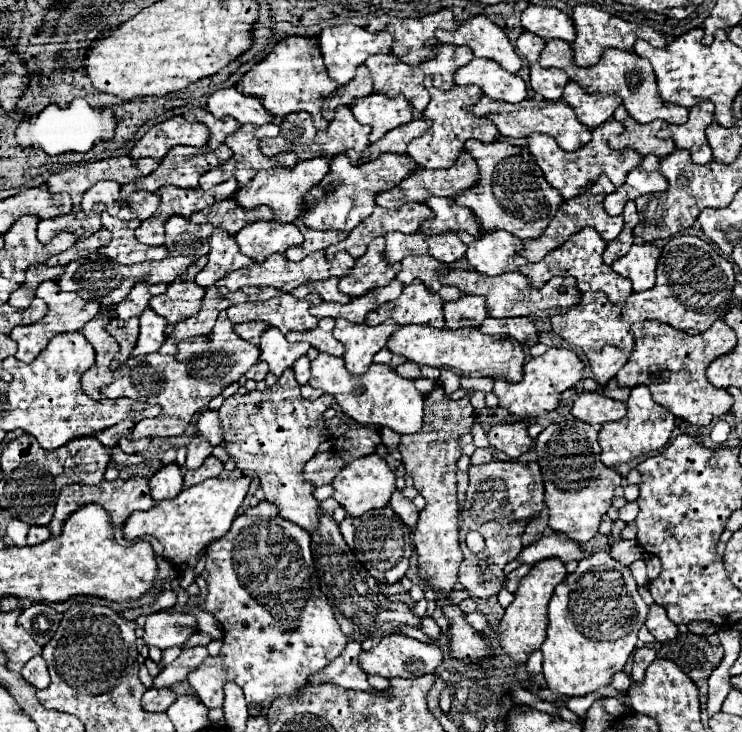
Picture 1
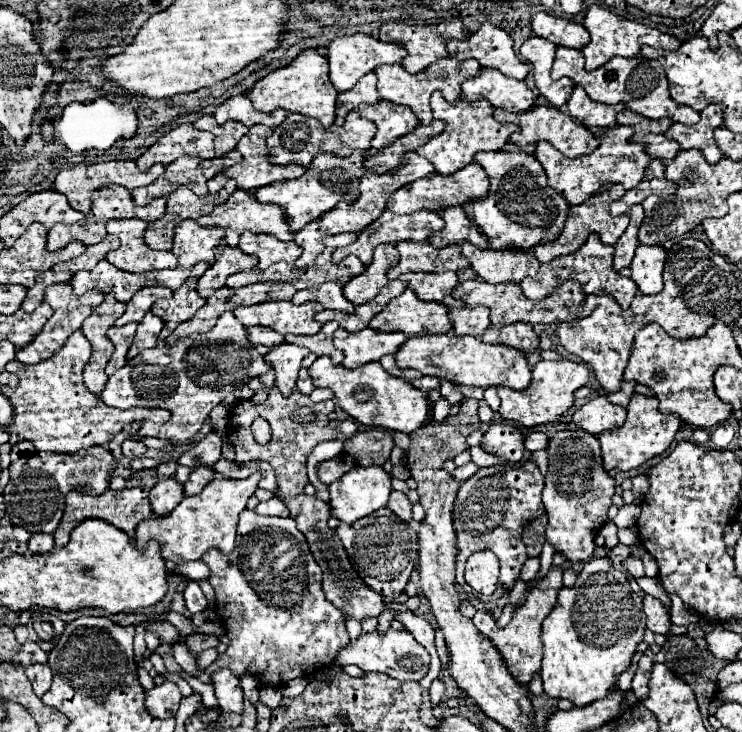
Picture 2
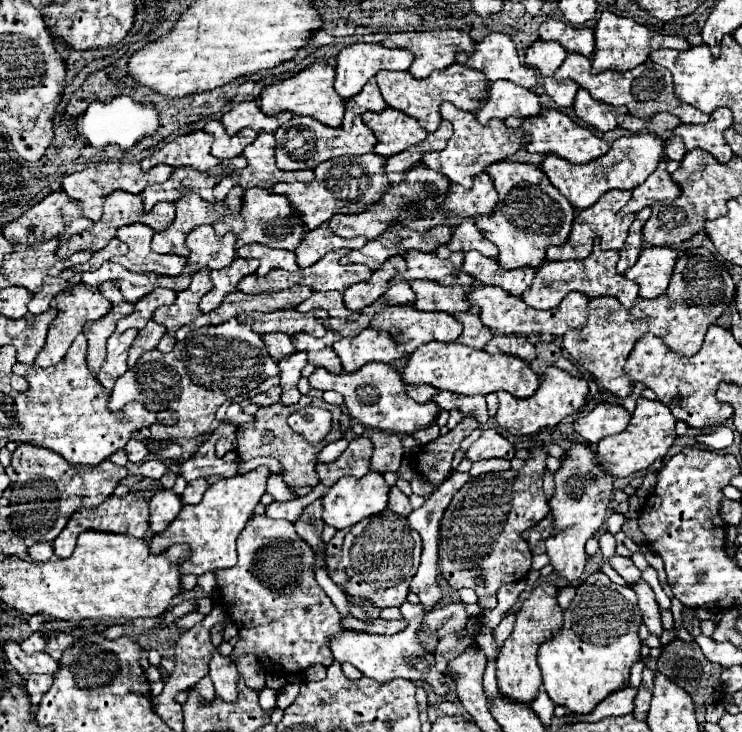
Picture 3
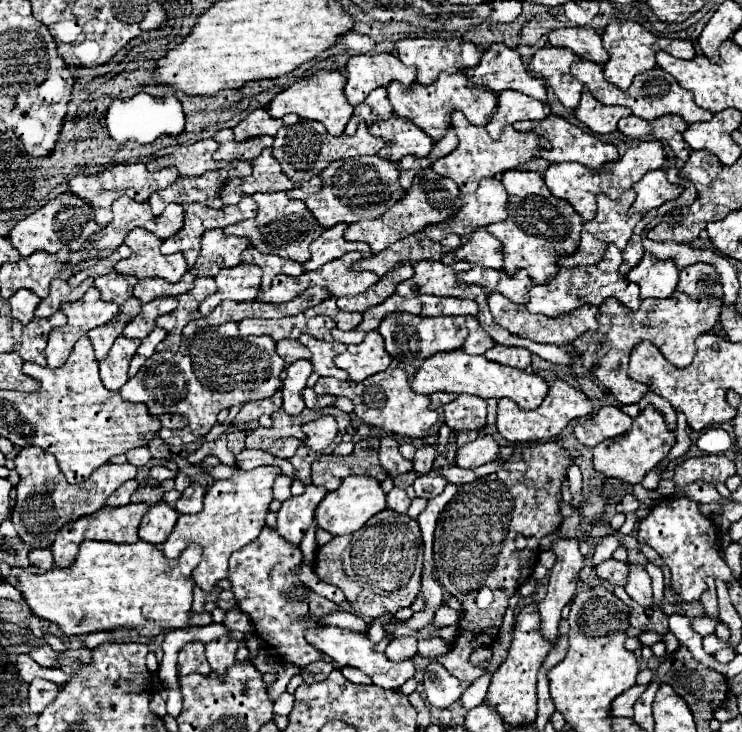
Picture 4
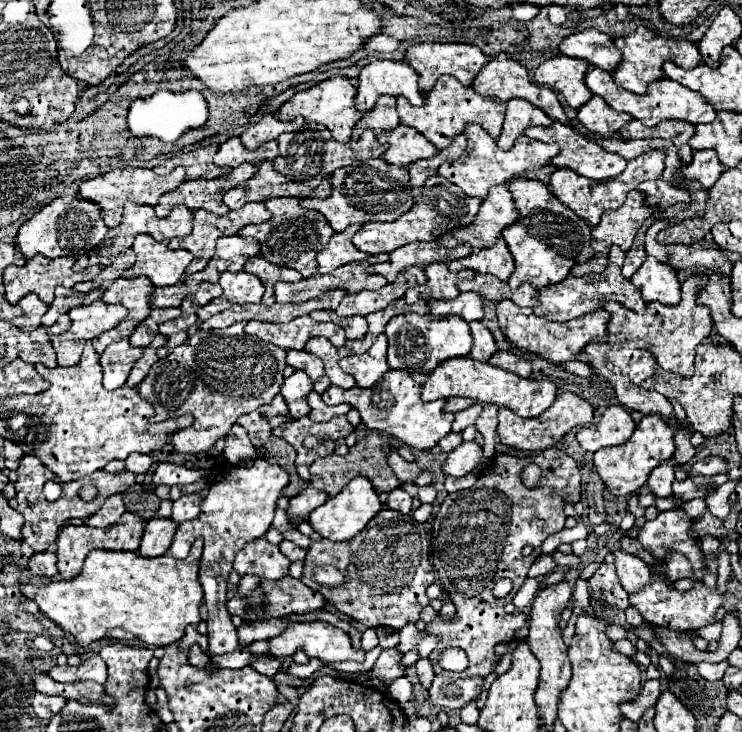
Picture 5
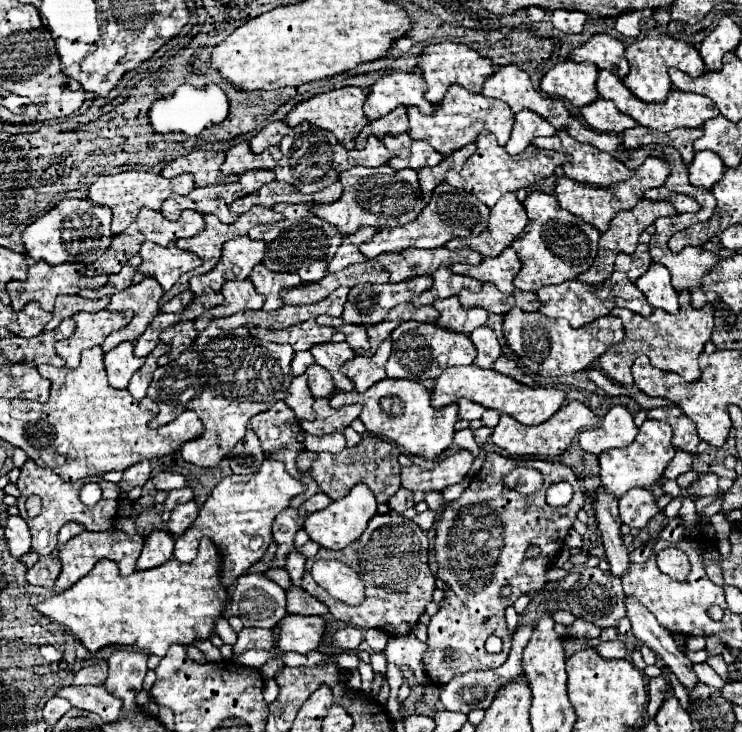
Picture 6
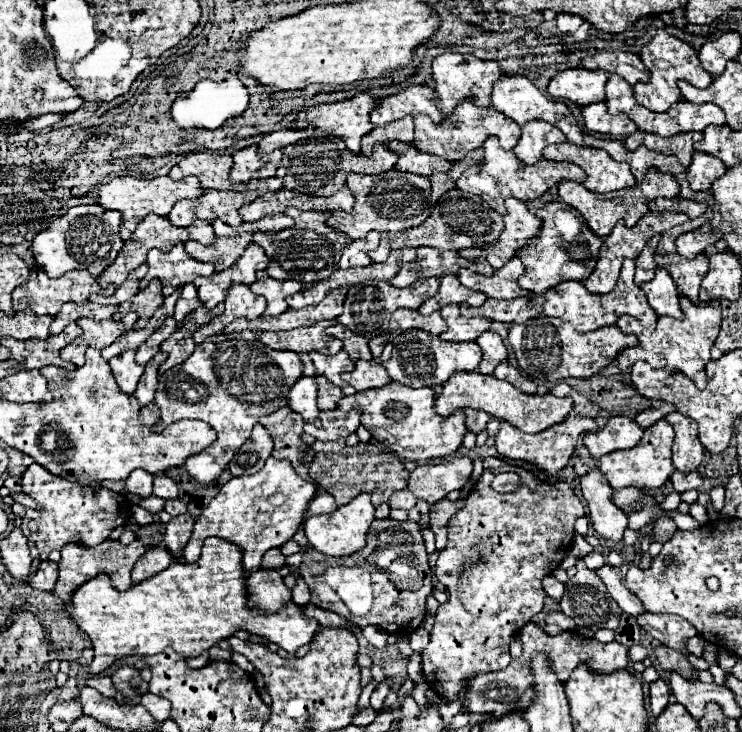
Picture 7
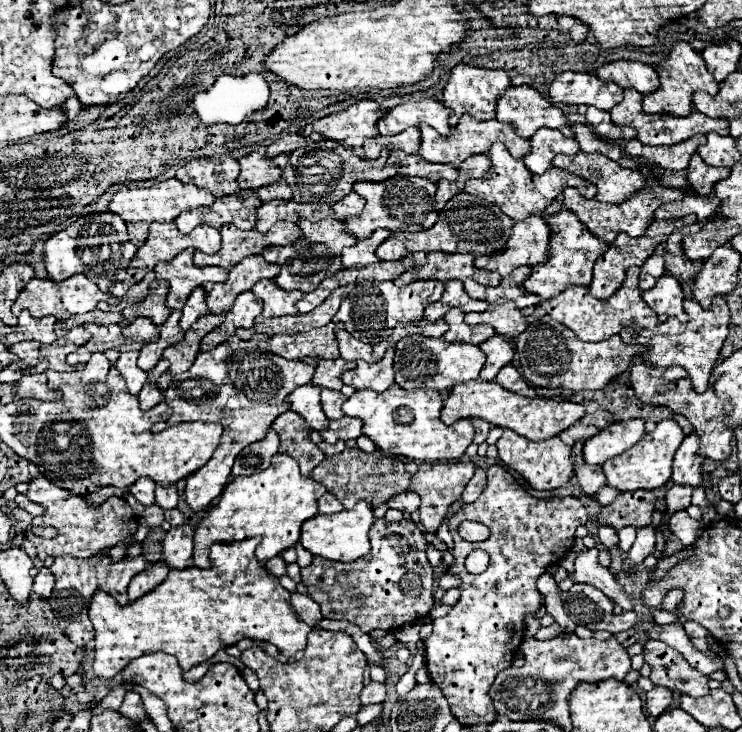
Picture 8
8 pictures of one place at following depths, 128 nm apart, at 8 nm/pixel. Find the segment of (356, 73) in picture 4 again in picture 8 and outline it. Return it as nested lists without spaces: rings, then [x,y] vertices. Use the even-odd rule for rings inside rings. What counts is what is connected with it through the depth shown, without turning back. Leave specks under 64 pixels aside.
[[[416,98],[402,102],[394,108],[390,108],[380,120],[378,120],[378,132],[382,136],[392,136],[396,132],[402,132],[408,126],[428,124],[436,128],[442,136],[448,136],[450,124],[448,124],[448,108],[434,98]]]

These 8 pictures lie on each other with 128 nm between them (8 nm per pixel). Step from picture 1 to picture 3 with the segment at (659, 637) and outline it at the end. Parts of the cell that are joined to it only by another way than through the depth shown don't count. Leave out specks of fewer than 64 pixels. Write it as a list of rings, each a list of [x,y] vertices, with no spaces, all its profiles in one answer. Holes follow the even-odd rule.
[[[638,580],[634,582],[634,592],[638,592],[638,608],[642,612],[642,618],[644,618],[644,624],[648,626],[648,630],[656,636],[662,634],[662,620],[660,620],[660,606],[656,602],[656,596],[652,592],[652,588],[644,582],[644,580]]]

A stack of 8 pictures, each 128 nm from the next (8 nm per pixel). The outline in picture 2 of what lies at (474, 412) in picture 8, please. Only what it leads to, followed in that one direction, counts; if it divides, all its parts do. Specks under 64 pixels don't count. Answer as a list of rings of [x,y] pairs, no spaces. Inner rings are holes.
[[[426,334],[408,336],[408,340],[394,354],[398,368],[414,368],[420,374],[438,376],[456,384],[468,386],[508,386],[512,390],[524,390],[530,384],[530,366],[526,356],[506,344],[484,344],[476,336],[456,336],[456,334]]]

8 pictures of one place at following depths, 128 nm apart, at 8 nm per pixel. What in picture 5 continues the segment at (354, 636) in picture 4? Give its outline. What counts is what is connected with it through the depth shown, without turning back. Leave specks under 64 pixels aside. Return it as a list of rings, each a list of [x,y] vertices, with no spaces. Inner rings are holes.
[[[292,622],[280,636],[274,637],[269,642],[269,652],[278,658],[284,656],[292,656],[292,652],[296,652],[296,648],[304,648],[304,652],[310,658],[320,658],[324,664],[334,664],[334,662],[346,662],[346,660],[354,660],[354,662],[364,662],[364,650],[356,650],[350,642],[350,636],[346,632],[342,632],[340,628],[328,624],[328,622],[306,622],[306,624],[298,624]]]

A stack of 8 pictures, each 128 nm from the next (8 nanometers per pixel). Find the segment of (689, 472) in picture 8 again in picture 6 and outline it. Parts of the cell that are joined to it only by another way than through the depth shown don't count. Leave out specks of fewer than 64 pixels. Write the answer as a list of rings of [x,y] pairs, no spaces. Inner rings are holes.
[[[650,408],[646,410],[648,412],[648,418],[656,418],[656,420],[662,420],[662,422],[668,422],[674,430],[674,438],[672,438],[672,444],[680,450],[686,450],[690,454],[696,454],[696,446],[700,442],[698,434],[696,434],[696,428],[692,424],[692,420],[682,412],[682,410],[676,410],[676,408]]]

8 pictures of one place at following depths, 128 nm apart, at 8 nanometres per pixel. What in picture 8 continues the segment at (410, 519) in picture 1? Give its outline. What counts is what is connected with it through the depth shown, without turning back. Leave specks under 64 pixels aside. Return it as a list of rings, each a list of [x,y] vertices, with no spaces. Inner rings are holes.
[[[406,490],[406,492],[400,492],[400,494],[392,496],[386,504],[388,504],[388,508],[396,508],[396,510],[400,510],[404,514],[412,514],[412,512],[416,512],[420,508],[420,496]]]

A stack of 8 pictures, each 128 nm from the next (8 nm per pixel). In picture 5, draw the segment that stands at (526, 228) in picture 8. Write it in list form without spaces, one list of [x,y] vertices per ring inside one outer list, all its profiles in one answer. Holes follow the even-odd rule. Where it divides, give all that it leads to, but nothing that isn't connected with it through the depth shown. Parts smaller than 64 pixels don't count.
[[[504,184],[492,186],[488,196],[482,200],[474,222],[464,228],[442,232],[438,244],[454,248],[460,242],[468,242],[474,248],[488,248],[500,238],[502,228],[512,222],[516,222],[516,208],[510,190]]]

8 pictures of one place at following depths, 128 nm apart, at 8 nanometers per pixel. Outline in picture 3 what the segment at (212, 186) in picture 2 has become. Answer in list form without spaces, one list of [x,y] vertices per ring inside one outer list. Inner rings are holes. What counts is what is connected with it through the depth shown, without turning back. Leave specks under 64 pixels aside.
[[[258,132],[256,140],[252,144],[248,144],[244,148],[244,156],[248,160],[248,166],[236,174],[224,176],[220,182],[220,190],[218,184],[214,188],[214,198],[222,200],[228,190],[232,186],[242,186],[242,188],[252,188],[252,186],[260,186],[260,188],[270,188],[276,182],[310,182],[314,180],[314,172],[312,170],[298,170],[298,172],[284,172],[280,168],[276,168],[274,162],[274,134],[270,132]]]

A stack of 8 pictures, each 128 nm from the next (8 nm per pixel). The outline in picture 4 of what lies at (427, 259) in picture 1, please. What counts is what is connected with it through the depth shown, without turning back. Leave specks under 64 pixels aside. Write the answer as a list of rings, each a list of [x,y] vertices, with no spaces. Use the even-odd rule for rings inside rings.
[[[422,294],[418,296],[422,302],[420,316],[466,316],[466,314],[478,314],[478,304],[474,300],[464,298],[452,298],[452,296],[430,296]]]

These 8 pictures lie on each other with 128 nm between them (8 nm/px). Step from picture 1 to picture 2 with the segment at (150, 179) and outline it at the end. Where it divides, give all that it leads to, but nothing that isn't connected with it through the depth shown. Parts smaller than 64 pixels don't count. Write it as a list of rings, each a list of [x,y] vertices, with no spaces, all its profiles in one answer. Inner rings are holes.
[[[230,150],[222,158],[202,160],[198,156],[180,156],[172,164],[166,166],[166,172],[160,176],[160,180],[152,182],[150,186],[142,186],[132,190],[132,200],[138,206],[148,204],[152,198],[168,196],[178,186],[188,186],[194,194],[206,194],[206,180],[216,176],[218,172],[226,170],[228,166],[236,164],[240,160],[238,150]]]

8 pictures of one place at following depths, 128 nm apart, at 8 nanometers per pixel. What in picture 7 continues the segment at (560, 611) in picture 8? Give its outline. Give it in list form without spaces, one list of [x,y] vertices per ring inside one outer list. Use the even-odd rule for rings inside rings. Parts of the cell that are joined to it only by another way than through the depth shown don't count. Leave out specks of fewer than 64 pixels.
[[[546,576],[544,582],[542,582],[542,586],[544,586],[544,590],[546,590],[546,594],[550,598],[554,598],[554,600],[560,602],[560,598],[564,594],[564,584],[562,582],[558,582],[554,576]]]

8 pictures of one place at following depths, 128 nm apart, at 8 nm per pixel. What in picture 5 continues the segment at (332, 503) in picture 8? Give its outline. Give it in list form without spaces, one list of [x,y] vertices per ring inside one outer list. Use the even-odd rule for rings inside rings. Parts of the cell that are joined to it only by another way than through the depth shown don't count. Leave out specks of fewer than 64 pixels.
[[[308,484],[298,496],[290,498],[290,508],[286,510],[286,514],[288,514],[290,520],[308,518],[310,512],[318,508],[318,506],[322,506],[326,500],[328,500],[328,494],[326,492],[320,492],[314,486]]]

